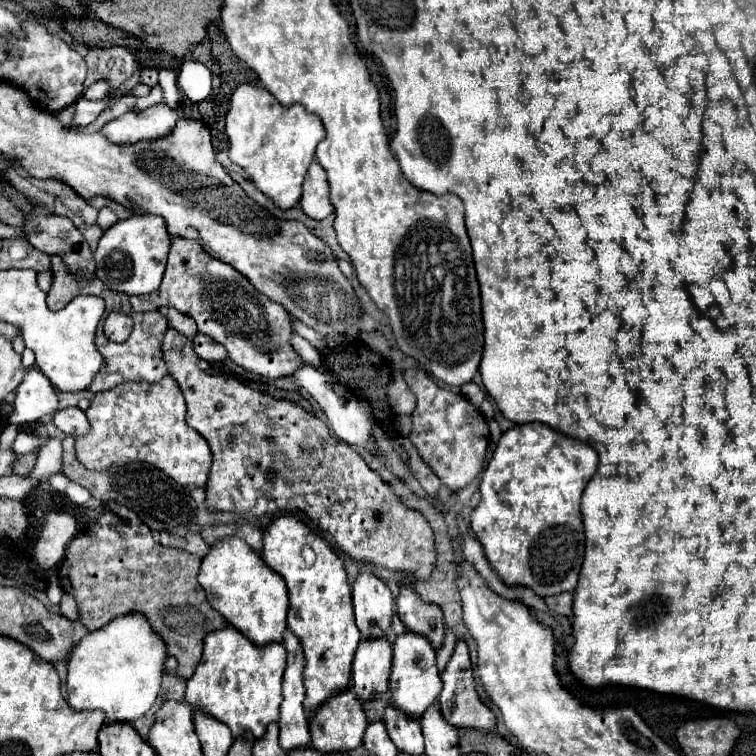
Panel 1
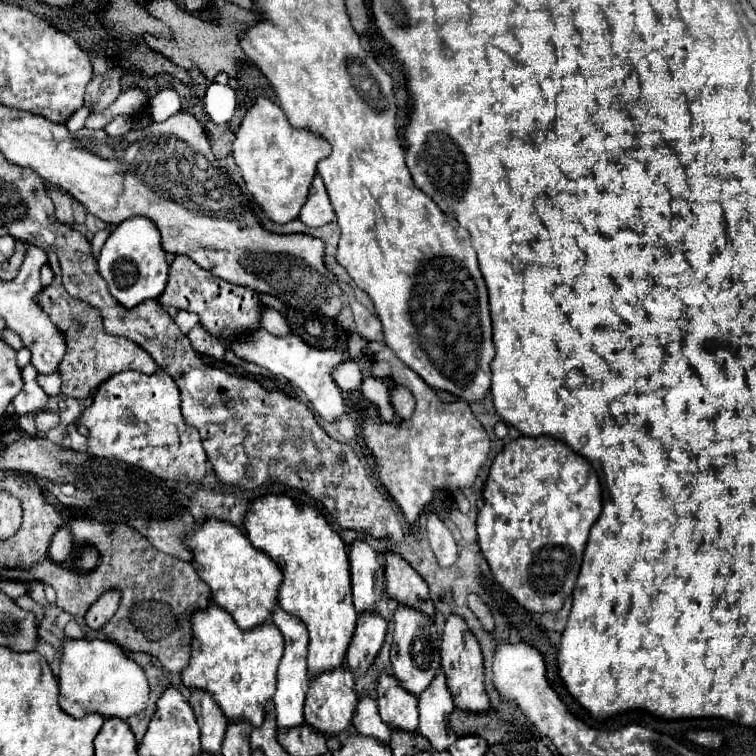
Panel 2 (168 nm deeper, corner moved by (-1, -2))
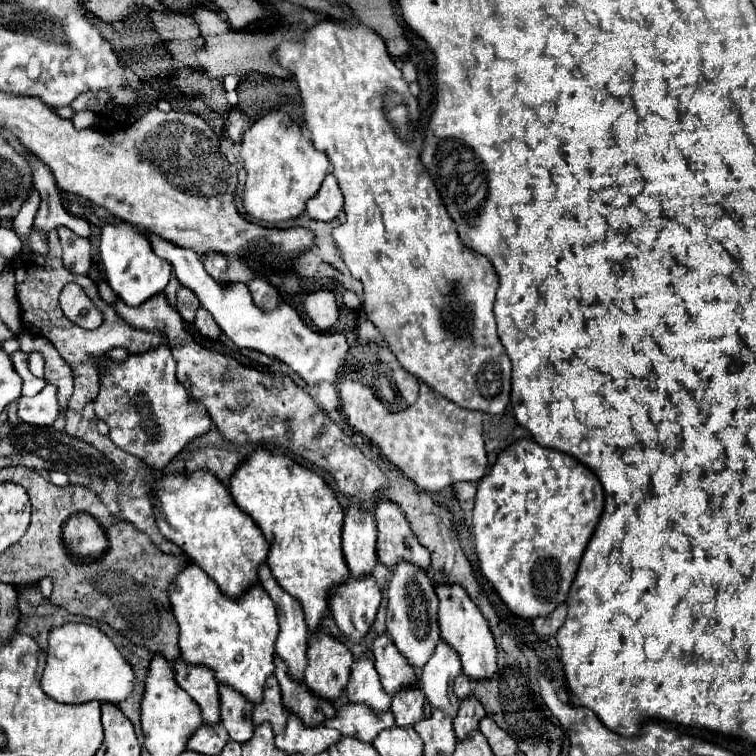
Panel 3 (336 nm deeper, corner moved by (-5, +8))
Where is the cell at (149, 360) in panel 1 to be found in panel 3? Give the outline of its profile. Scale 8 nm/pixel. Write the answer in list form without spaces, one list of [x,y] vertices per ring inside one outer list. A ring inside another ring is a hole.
[[[57,230],[49,232],[49,252],[45,256],[39,254],[19,254],[17,258],[11,260],[11,268],[15,272],[15,290],[17,290],[17,298],[21,302],[21,322],[23,326],[31,332],[31,336],[41,336],[45,340],[49,340],[59,356],[71,366],[73,370],[73,396],[67,402],[67,410],[75,410],[81,412],[89,402],[95,400],[95,394],[99,390],[99,374],[97,374],[97,366],[95,366],[95,358],[109,352],[111,348],[123,346],[129,350],[129,354],[141,354],[149,348],[155,348],[161,344],[161,334],[159,332],[145,332],[145,330],[137,330],[133,326],[129,326],[109,304],[105,304],[97,292],[95,282],[89,276],[79,276],[73,274],[69,270],[65,270],[63,262],[61,262],[61,246],[59,246],[59,236]],[[75,282],[79,284],[87,296],[93,300],[93,304],[103,312],[103,324],[95,330],[83,330],[79,326],[75,326],[59,308],[59,292],[65,284]]]

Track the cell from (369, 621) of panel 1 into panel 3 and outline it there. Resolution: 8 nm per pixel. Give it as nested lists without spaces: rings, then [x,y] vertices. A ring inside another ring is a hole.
[[[349,506],[345,512],[343,522],[343,556],[349,566],[351,576],[365,576],[373,572],[373,566],[377,564],[377,528],[375,528],[375,516],[361,506]]]

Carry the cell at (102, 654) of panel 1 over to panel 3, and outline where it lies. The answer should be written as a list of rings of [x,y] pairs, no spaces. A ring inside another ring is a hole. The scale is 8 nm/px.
[[[65,624],[49,632],[47,666],[41,678],[41,688],[53,700],[65,704],[83,704],[91,700],[117,704],[131,694],[133,678],[133,668],[97,626]]]

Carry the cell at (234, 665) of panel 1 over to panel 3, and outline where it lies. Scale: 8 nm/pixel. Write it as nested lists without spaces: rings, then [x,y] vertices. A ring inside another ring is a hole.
[[[187,562],[169,586],[169,602],[171,602],[171,608],[173,608],[173,616],[179,624],[181,658],[189,664],[201,664],[201,666],[211,668],[219,682],[235,688],[237,692],[241,692],[253,704],[261,702],[263,684],[275,670],[273,654],[275,654],[275,640],[277,640],[277,634],[279,634],[275,604],[269,598],[269,594],[265,594],[263,586],[259,582],[255,582],[241,598],[231,600],[229,596],[225,596],[217,588],[217,584],[197,564]]]

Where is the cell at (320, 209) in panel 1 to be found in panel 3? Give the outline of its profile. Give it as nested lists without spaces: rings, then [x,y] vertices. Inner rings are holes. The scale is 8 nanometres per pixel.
[[[327,174],[327,178],[323,180],[317,196],[307,202],[307,214],[313,220],[329,222],[329,220],[335,220],[341,210],[343,210],[343,194],[337,186],[335,176]]]

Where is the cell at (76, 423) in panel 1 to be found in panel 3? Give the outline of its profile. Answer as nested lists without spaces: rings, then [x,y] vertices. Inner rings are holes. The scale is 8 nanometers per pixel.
[[[51,384],[46,386],[33,398],[21,396],[17,400],[17,416],[21,422],[31,426],[49,426],[59,414],[56,387]]]

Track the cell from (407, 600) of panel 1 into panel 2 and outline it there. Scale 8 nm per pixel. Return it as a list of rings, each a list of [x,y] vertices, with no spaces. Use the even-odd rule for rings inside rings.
[[[391,552],[385,556],[385,592],[399,604],[417,608],[425,616],[435,616],[427,582],[401,556]]]

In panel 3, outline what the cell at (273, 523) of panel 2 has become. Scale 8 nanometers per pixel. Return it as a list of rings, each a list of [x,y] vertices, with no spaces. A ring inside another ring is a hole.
[[[255,450],[241,462],[229,480],[229,492],[237,506],[247,512],[261,528],[269,542],[267,566],[279,586],[295,596],[303,610],[311,632],[321,626],[329,590],[349,578],[341,550],[343,508],[329,484],[313,470],[297,464],[283,452]]]

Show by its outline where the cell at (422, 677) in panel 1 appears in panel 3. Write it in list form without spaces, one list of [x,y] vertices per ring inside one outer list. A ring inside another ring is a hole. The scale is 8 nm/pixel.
[[[399,562],[391,572],[387,588],[387,632],[413,668],[423,668],[441,640],[437,606],[437,594],[427,572],[419,566],[413,566],[411,562]]]

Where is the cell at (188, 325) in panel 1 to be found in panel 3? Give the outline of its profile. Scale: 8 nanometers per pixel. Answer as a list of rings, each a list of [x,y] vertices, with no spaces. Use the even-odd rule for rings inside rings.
[[[179,288],[177,292],[177,310],[185,322],[193,322],[195,312],[199,308],[197,296],[189,288]]]

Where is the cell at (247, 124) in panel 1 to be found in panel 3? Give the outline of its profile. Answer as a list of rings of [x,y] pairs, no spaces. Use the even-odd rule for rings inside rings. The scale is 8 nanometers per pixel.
[[[271,110],[243,134],[241,158],[247,170],[247,182],[241,194],[243,206],[249,216],[265,222],[301,216],[305,212],[305,202],[317,194],[329,172],[327,156],[315,150],[301,128],[281,110]]]

